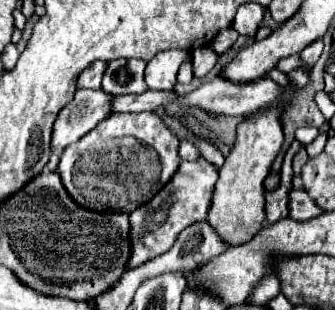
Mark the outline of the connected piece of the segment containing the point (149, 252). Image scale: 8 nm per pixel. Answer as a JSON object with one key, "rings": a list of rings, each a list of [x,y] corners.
{"rings":[[[199,156],[195,162],[181,160],[177,172],[173,178],[143,206],[139,206],[135,212],[131,212],[131,260],[129,268],[135,268],[171,248],[175,238],[181,230],[195,222],[207,222],[211,198],[215,192],[219,170],[215,164],[207,162],[203,156]]]}

